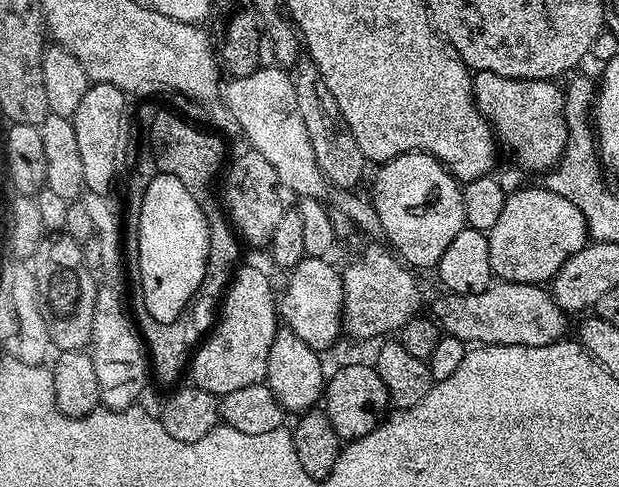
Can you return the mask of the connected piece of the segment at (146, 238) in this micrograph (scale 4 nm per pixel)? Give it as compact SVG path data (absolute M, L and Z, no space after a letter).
M155 175L144 191L140 207L140 285L145 309L153 321L173 323L191 303L205 276L209 229L193 193L171 175Z

